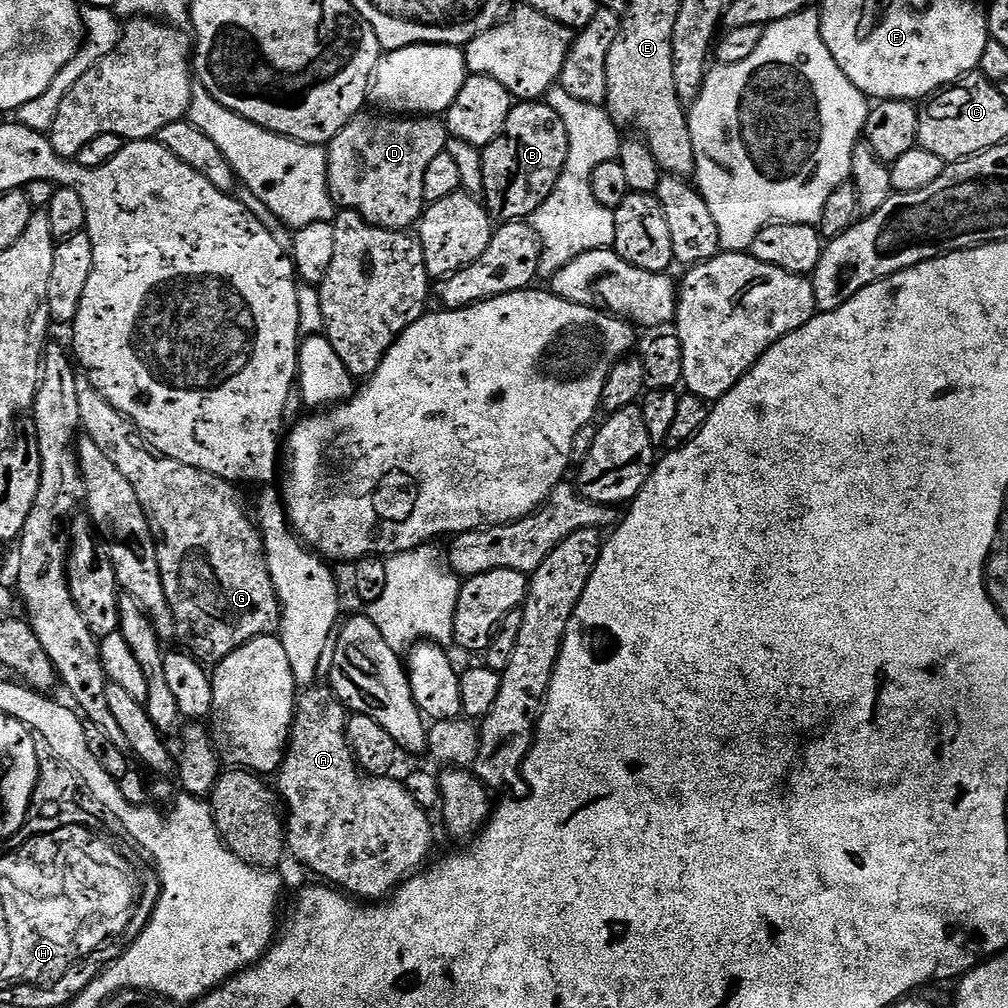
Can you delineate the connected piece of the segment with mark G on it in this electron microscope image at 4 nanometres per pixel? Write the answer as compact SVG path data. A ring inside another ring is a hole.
M83 374L78 375L78 414L87 439L98 442L98 450L126 474L126 482L134 486L134 494L138 494L138 502L142 502L142 510L156 539L162 586L172 607L176 627L188 639L191 655L201 662L219 662L246 642L275 633L281 627L281 605L270 578L268 560L264 557L264 538L253 517L251 520L247 510L240 505L240 496L232 489L235 487L214 474L206 474L206 470L169 460L147 447L139 448L128 419L110 406Z

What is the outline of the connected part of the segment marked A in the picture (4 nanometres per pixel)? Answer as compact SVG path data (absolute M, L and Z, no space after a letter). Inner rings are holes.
M309 687L296 701L296 715L278 773L279 795L286 809L286 848L290 856L317 872L321 881L361 901L379 902L429 863L428 855L432 852L429 813L410 798L399 779L391 780L393 777L388 774L365 774L357 767L348 747L349 713L331 687L318 687Z

